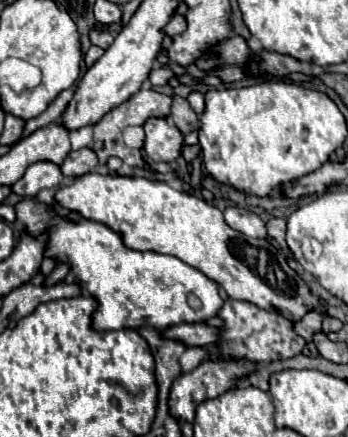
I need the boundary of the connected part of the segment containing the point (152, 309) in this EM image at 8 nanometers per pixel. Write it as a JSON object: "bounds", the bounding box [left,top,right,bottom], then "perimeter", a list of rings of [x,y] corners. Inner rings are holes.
{"bounds":[16,199,224,331],"perimeter":[[[22,199],[16,205],[16,219],[30,235],[40,235],[42,231],[50,235],[46,255],[54,257],[58,263],[70,261],[66,279],[78,283],[82,289],[86,287],[86,291],[98,301],[98,311],[94,313],[94,329],[98,331],[126,327],[138,329],[142,325],[168,329],[180,323],[204,323],[216,317],[224,305],[220,285],[202,271],[170,255],[128,249],[122,235],[112,231],[108,225],[86,219],[70,223],[60,217],[58,211],[50,211],[44,203],[32,199]],[[188,295],[196,295],[202,301],[202,307],[192,309],[188,305]]]}

